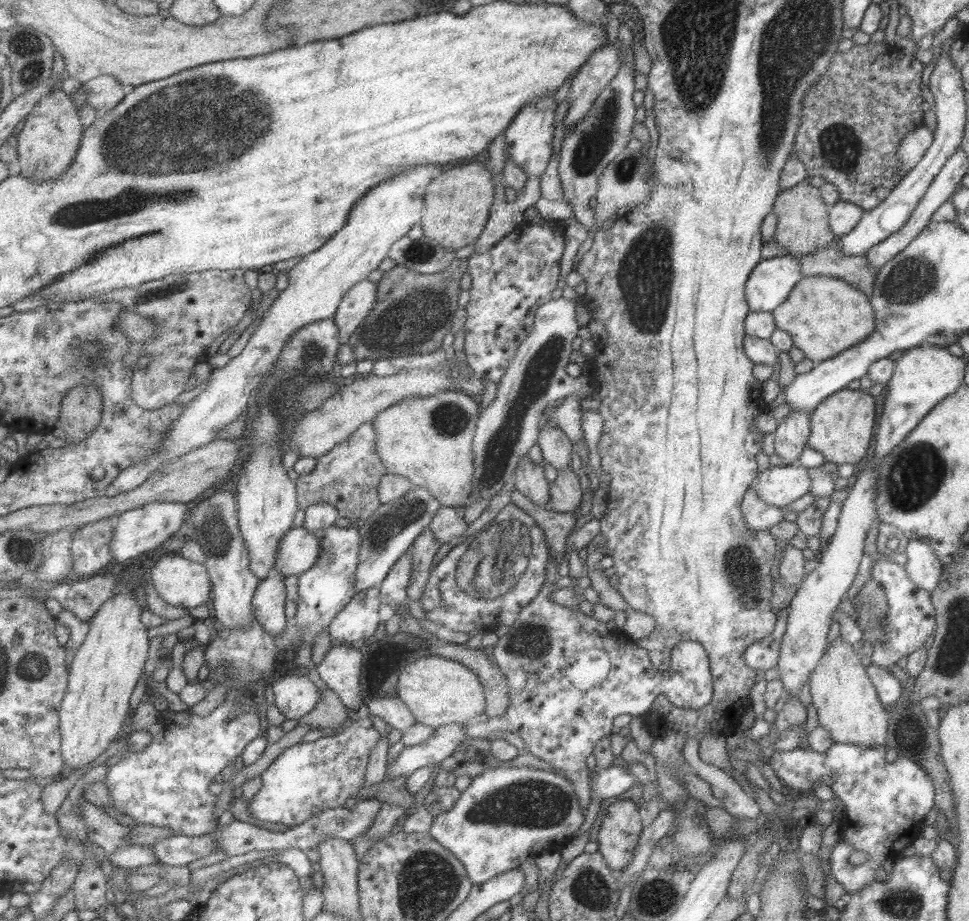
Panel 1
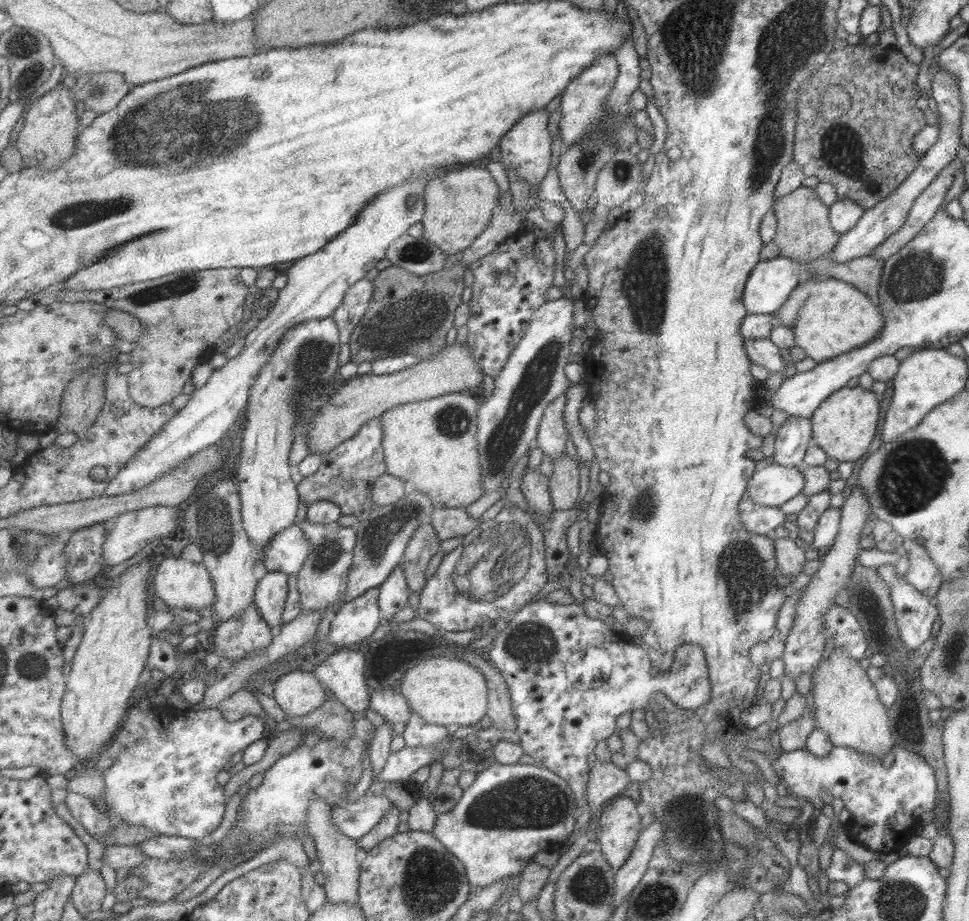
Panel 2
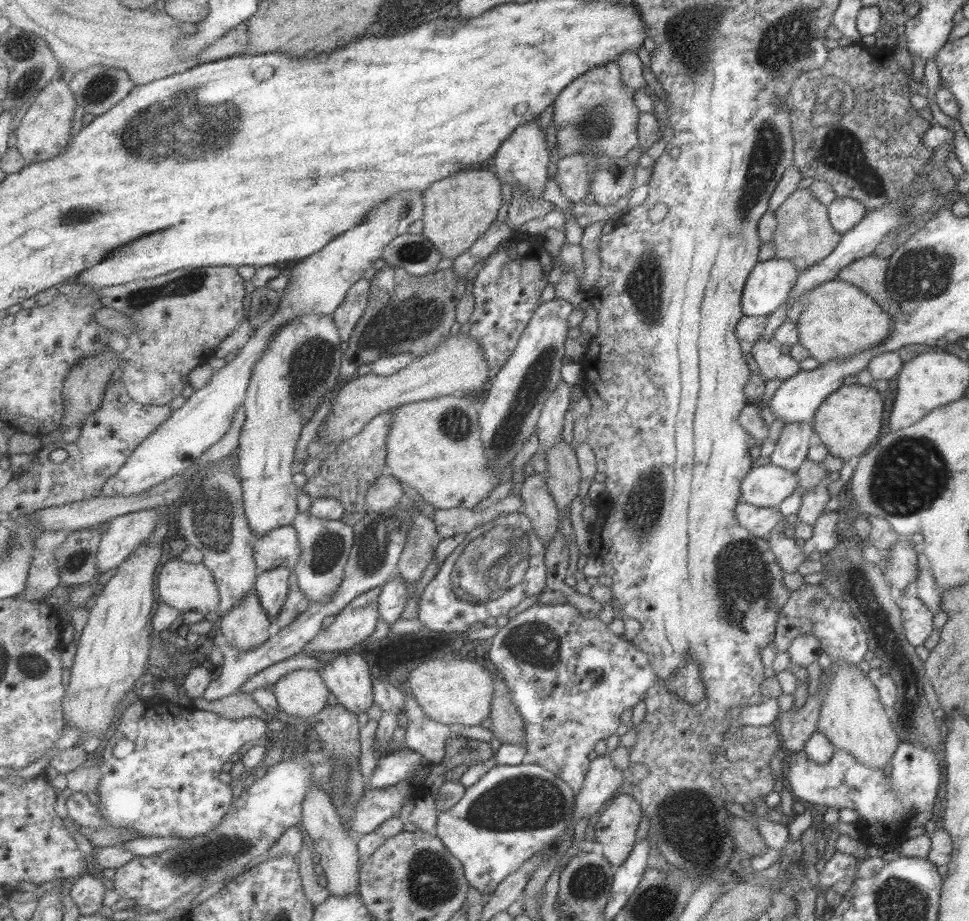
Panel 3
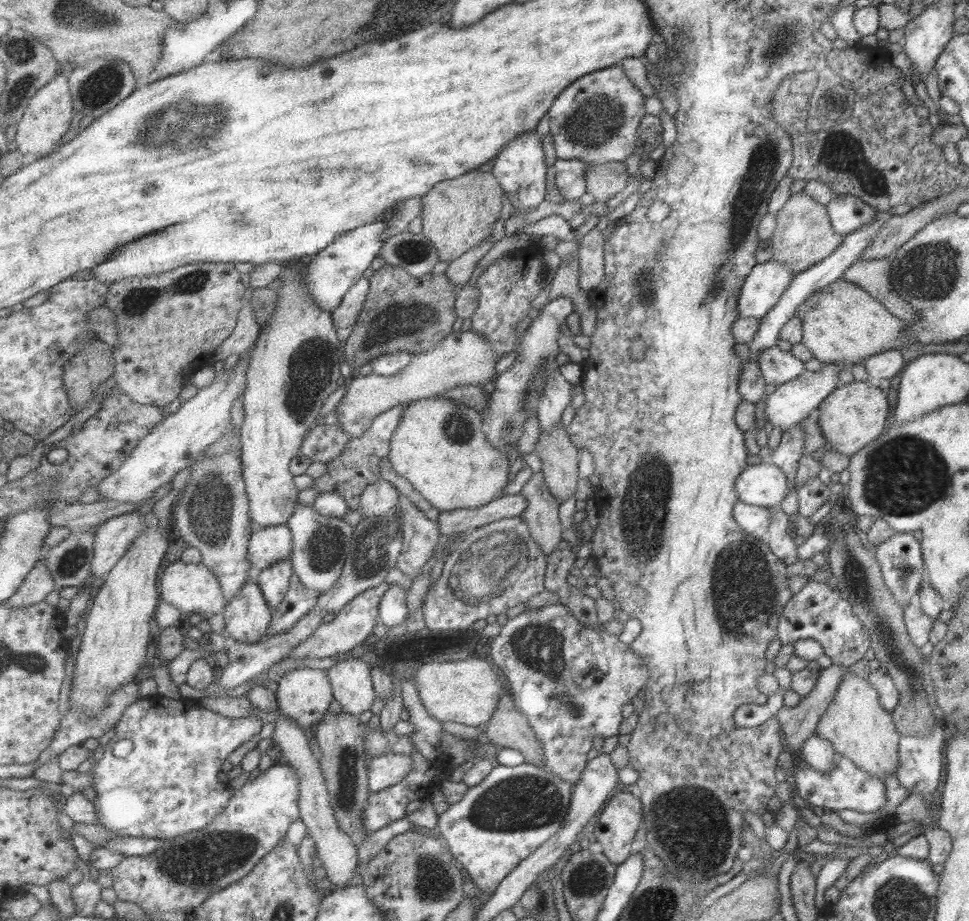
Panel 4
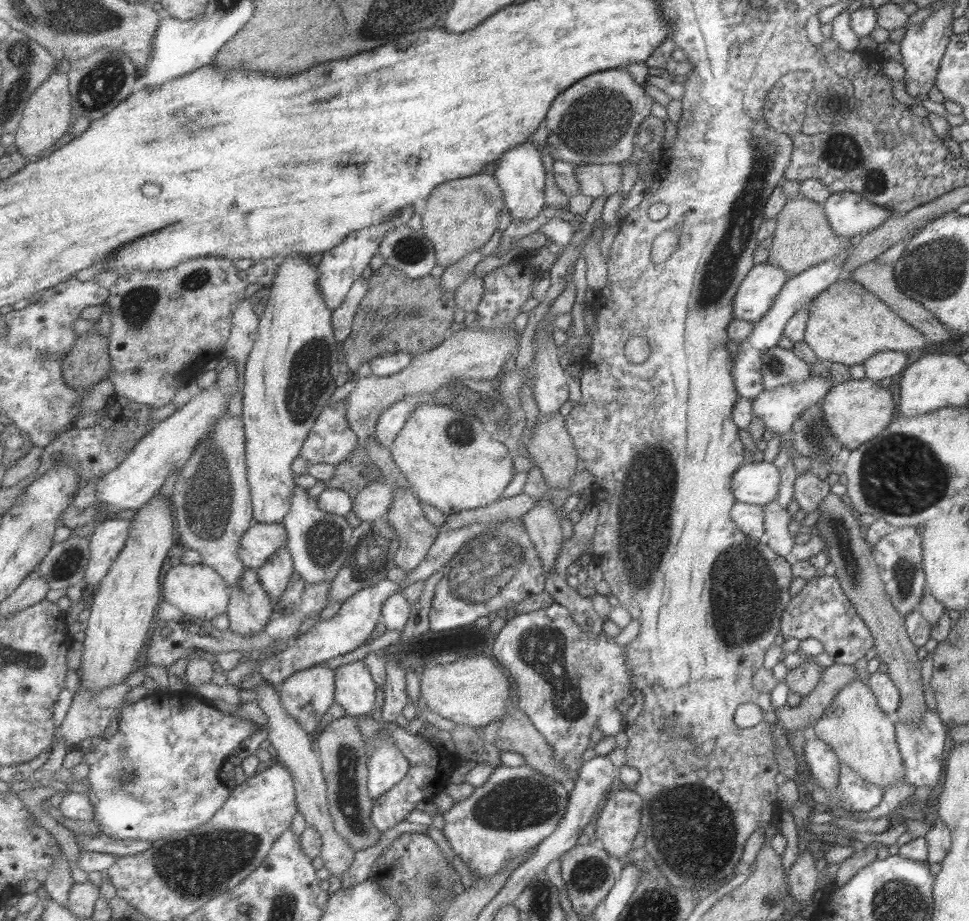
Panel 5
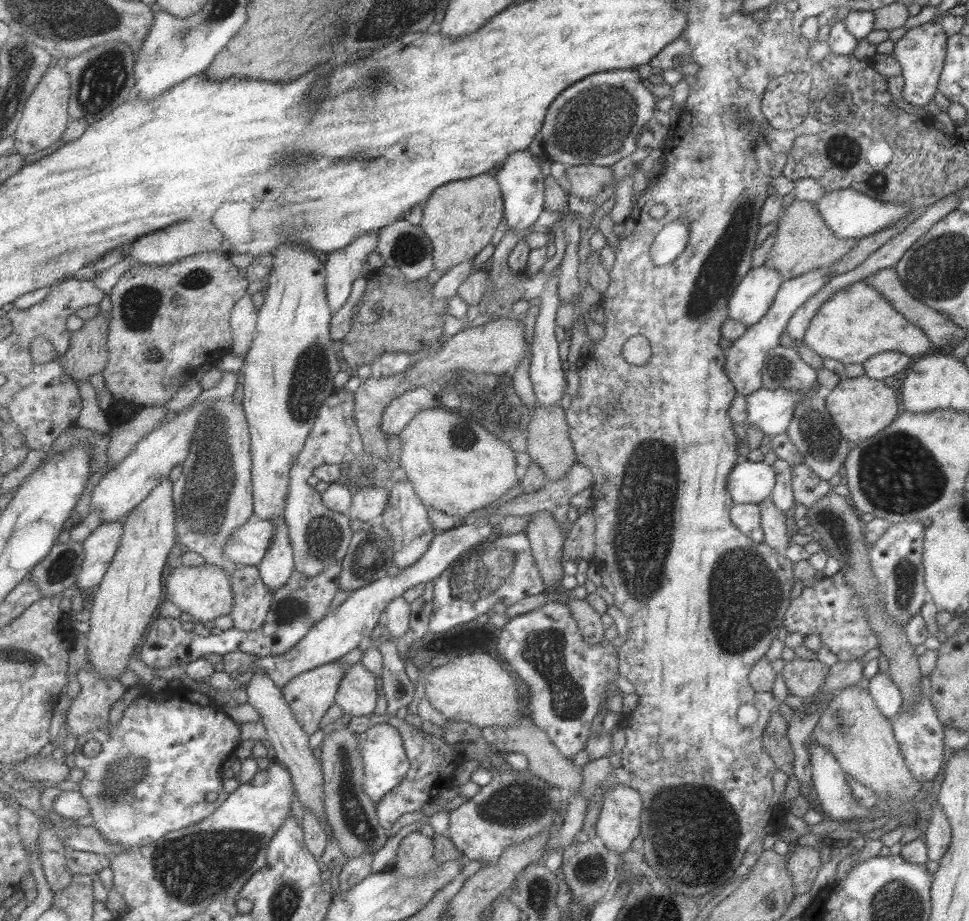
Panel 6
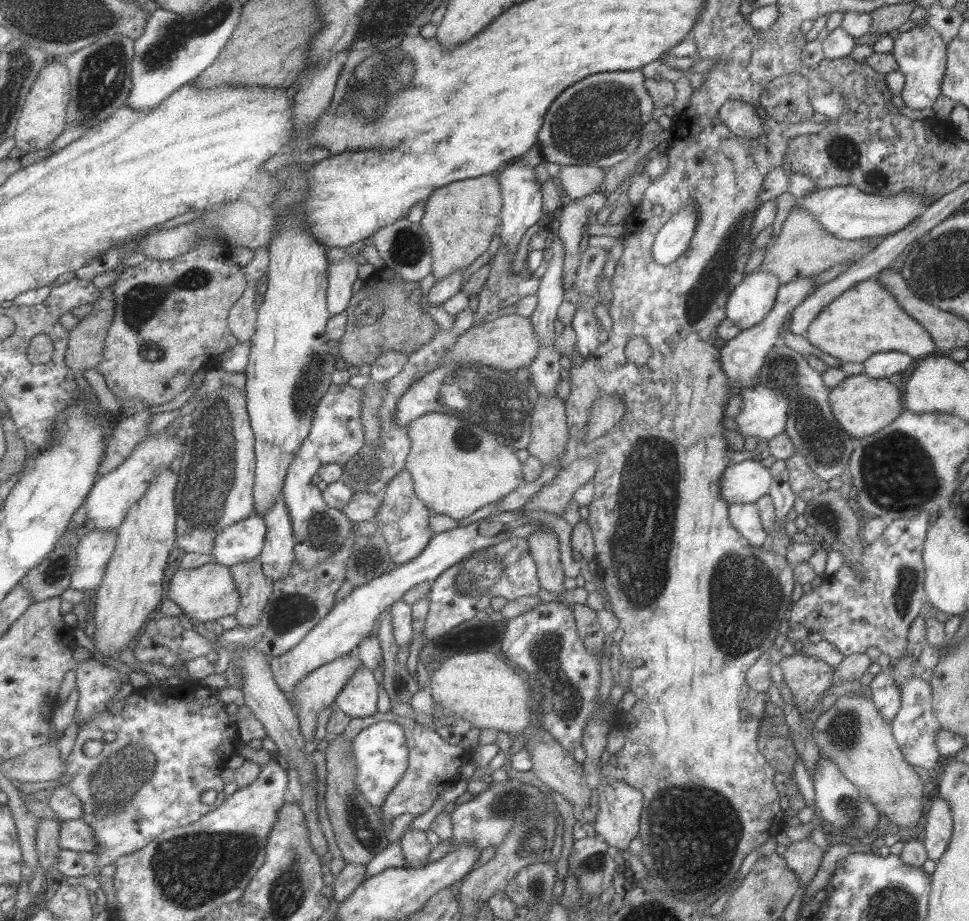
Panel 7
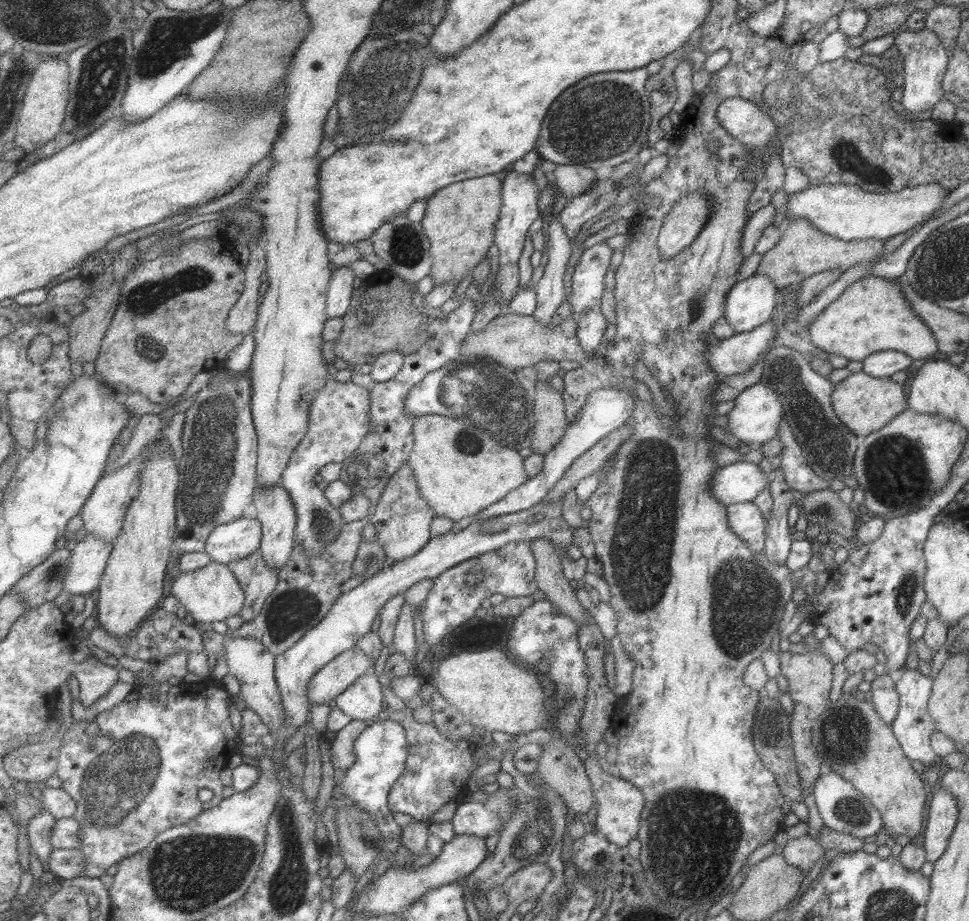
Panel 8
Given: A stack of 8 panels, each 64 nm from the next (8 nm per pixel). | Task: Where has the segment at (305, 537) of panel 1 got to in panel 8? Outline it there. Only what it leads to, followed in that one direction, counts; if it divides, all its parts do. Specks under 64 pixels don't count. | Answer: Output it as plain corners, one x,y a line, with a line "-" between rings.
243,517
213,530
205,552
214,562
228,565
257,553
261,549
263,535
263,523
257,517

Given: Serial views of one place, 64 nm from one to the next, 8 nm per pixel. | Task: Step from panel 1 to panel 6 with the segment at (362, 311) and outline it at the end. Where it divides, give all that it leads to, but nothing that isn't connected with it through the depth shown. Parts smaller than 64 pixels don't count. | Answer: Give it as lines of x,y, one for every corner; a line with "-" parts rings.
368,275
361,276
355,280
351,296
342,309
336,310
332,316
332,337
342,341
353,329
354,312
356,306
361,302
365,291
368,289

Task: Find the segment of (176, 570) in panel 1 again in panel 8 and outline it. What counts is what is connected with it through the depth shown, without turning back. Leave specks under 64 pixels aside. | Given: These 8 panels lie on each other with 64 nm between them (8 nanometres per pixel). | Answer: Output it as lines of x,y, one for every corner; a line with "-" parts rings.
211,562
207,567
195,572
182,572
174,581
171,591
188,613
188,618
197,625
225,621
237,616
245,608
247,592
228,565

